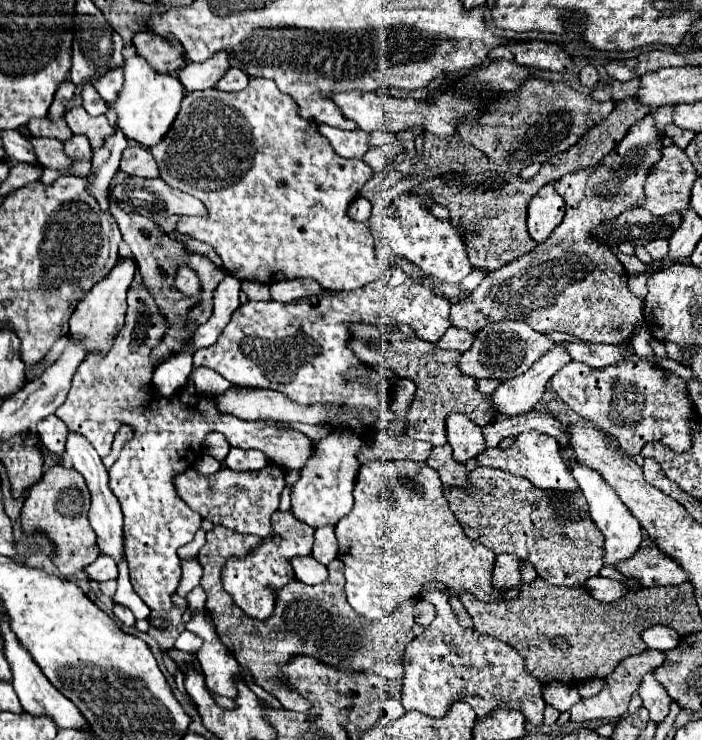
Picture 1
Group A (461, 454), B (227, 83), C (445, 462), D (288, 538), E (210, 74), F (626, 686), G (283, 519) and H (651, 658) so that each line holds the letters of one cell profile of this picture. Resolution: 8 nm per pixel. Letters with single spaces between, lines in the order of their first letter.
A
B
C
D G
E
F H

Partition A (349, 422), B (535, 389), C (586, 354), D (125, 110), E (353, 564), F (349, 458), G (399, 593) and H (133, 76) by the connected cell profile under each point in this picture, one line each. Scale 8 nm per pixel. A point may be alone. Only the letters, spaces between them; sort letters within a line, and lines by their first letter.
A F
B
C
D H
E G

